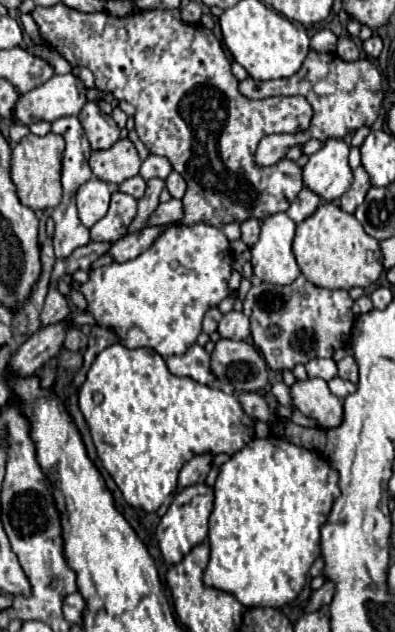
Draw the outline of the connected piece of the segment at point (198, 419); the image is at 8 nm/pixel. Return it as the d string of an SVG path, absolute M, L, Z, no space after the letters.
M112 344L112 346L108 346L108 348L104 348L104 350L96 356L92 368L88 370L86 382L80 386L80 410L82 410L82 414L84 414L86 422L88 422L88 428L90 428L94 446L96 446L96 452L98 452L98 456L100 456L104 468L108 470L108 474L114 478L116 486L122 490L124 500L126 500L130 506L140 508L140 510L146 510L146 512L158 510L158 508L162 506L162 502L172 496L172 492L174 492L174 488L176 488L176 478L178 478L180 468L194 456L192 450L196 450L196 454L222 454L222 452L224 452L224 454L236 454L238 450L242 450L242 448L254 438L254 418L248 416L248 414L240 408L236 396L224 394L220 388L210 388L210 386L198 384L198 382L194 382L192 378L174 376L174 374L168 370L168 366L166 366L166 362L162 360L162 356L160 356L158 352L154 352L154 350L150 350L150 348L134 348L134 350L132 350L132 348L126 348L126 346L122 346L122 344Z

